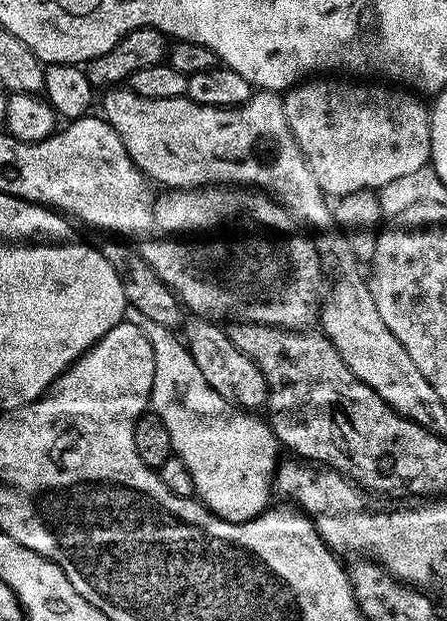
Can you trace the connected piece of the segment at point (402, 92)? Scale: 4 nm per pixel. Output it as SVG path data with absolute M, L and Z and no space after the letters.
M306 79L285 90L282 97L284 115L288 115L288 127L296 139L296 143L300 147L304 159L308 163L312 175L316 175L316 183L322 188L322 192L331 198L337 199L348 195L349 192L360 191L361 189L379 191L386 184L391 183L392 179L403 178L404 175L411 174L414 171L419 171L420 168L426 167L430 161L430 109L427 102L425 105L422 102L425 100L421 96L415 95L413 92L407 91L402 87L391 87L386 83L355 83L350 79L342 80L346 81L326 82L326 79Z

